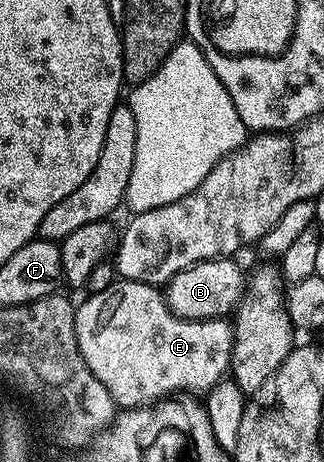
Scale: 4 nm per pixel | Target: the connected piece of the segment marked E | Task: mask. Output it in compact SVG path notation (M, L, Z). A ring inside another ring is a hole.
M118 278L110 287L103 289L103 293L89 295L82 303L78 302L73 316L79 353L83 353L87 369L91 369L91 373L103 381L103 386L107 393L111 393L118 408L147 405L184 389L193 393L208 393L230 370L229 358L233 355L232 326L221 317L178 319L170 313L162 292L152 283Z

